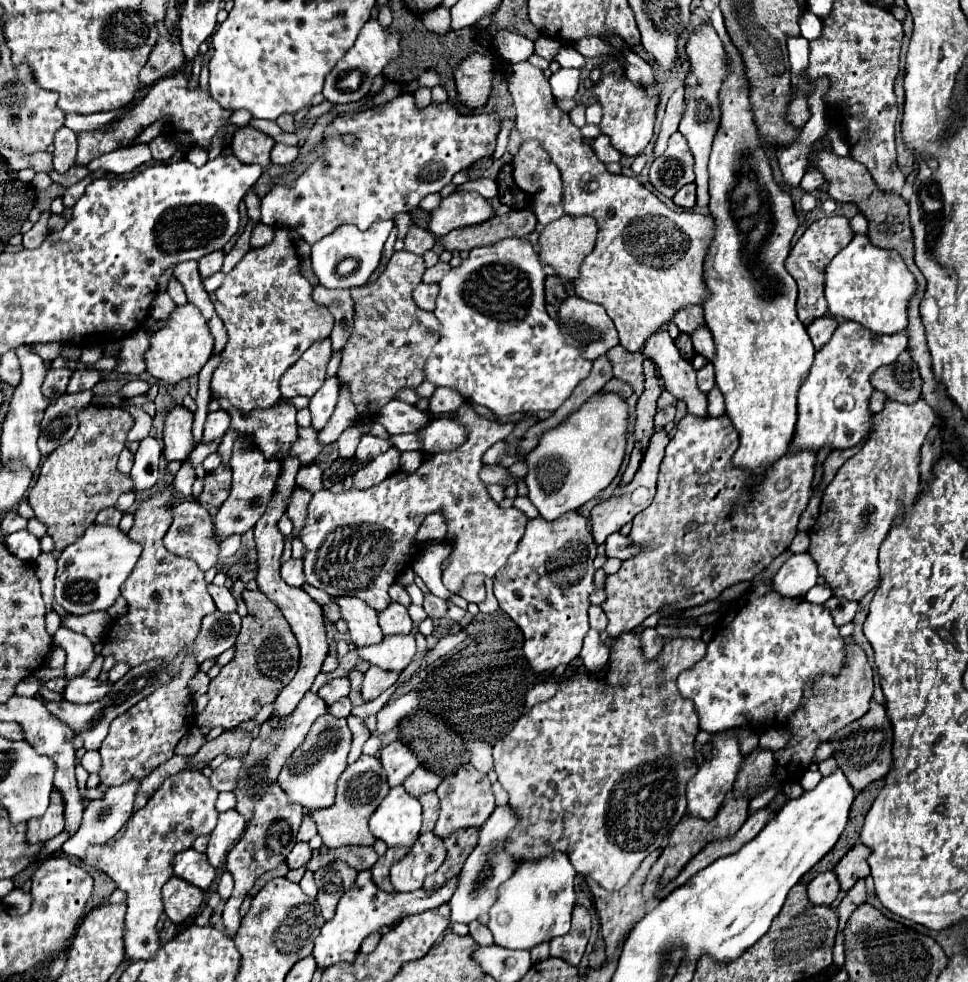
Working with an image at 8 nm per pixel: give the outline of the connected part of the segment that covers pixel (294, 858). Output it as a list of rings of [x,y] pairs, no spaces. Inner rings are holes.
[[[296,842],[296,846],[292,848],[292,852],[288,854],[286,862],[290,868],[300,868],[300,866],[306,866],[306,862],[310,860],[312,856],[312,848],[308,842]]]

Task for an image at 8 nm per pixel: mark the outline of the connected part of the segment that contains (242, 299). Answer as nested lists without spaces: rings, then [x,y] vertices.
[[[278,228],[274,240],[262,248],[250,248],[246,256],[236,264],[236,268],[226,274],[226,280],[216,290],[216,312],[220,314],[226,330],[228,344],[222,352],[222,362],[212,374],[212,396],[226,398],[242,414],[252,410],[272,408],[280,398],[280,378],[282,374],[312,346],[316,340],[328,338],[332,332],[332,314],[326,306],[312,300],[312,284],[300,274],[298,254],[288,230]]]

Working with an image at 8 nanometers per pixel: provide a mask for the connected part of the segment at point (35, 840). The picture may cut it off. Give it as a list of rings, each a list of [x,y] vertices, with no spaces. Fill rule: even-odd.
[[[52,792],[52,802],[42,818],[34,818],[28,822],[28,844],[44,844],[46,840],[58,836],[64,830],[64,804],[60,798],[60,792]]]

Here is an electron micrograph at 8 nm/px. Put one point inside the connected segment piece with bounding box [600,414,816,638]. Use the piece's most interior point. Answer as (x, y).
(691, 551)

